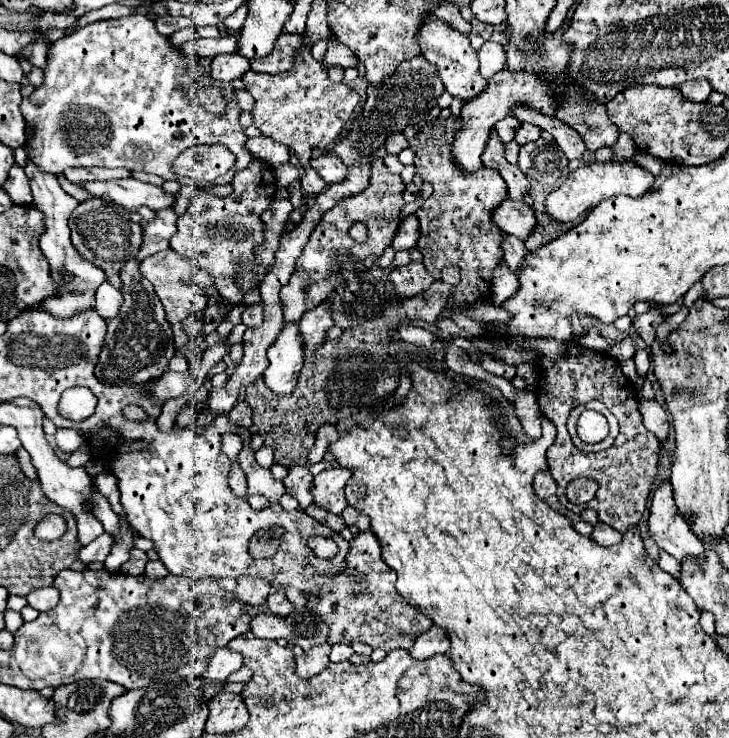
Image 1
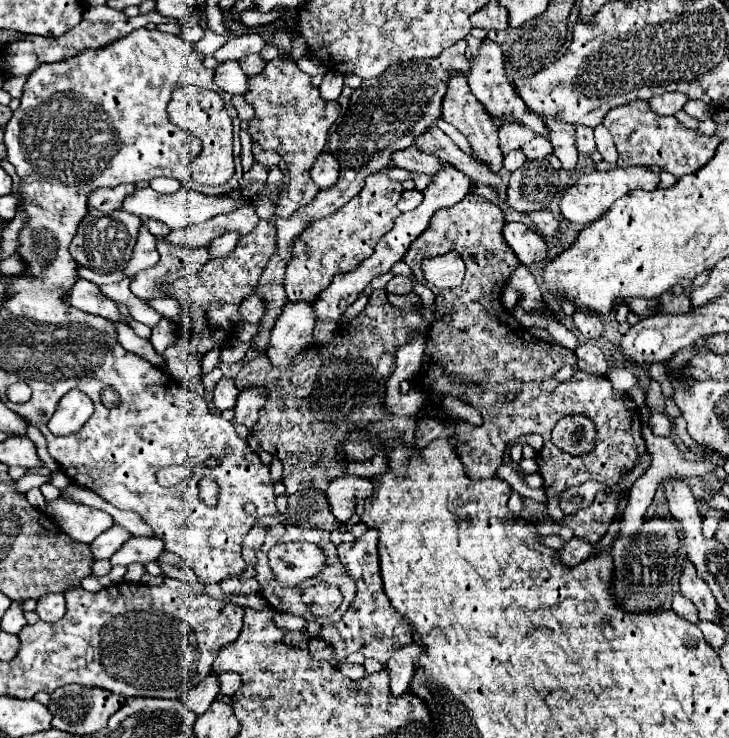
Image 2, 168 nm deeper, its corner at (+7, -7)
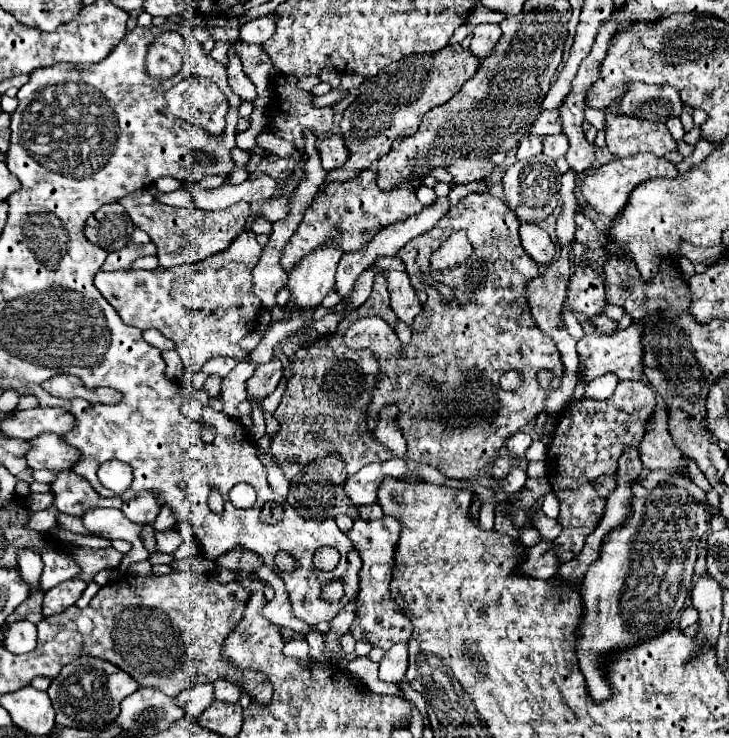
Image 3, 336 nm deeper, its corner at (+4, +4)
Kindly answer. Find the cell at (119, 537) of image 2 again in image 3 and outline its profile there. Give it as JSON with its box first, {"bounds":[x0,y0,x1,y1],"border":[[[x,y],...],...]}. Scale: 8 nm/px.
{"bounds":[121,493,161,525],"border":[[[145,493],[143,497],[137,497],[135,501],[123,503],[121,511],[129,521],[133,521],[137,525],[147,525],[147,523],[155,521],[161,507],[159,507],[159,501],[155,501],[155,497],[151,497],[151,493]]]}

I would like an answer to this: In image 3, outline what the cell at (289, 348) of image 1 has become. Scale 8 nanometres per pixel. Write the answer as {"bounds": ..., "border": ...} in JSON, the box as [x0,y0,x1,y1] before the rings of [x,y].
{"bounds":[287,245,343,313],"border":[[[327,245],[327,249],[317,249],[303,257],[303,263],[299,263],[289,275],[287,289],[291,291],[299,313],[319,307],[323,297],[333,289],[335,269],[341,255],[343,253],[339,253],[335,245]]]}

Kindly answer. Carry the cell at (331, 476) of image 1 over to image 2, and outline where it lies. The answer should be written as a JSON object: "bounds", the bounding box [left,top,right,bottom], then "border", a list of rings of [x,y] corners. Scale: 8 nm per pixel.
{"bounds":[326,476,374,522],"border":[[[344,476],[344,478],[332,480],[330,486],[328,486],[328,490],[326,490],[332,514],[340,522],[346,522],[354,514],[356,500],[372,496],[372,490],[374,490],[374,486],[372,486],[370,478]]]}

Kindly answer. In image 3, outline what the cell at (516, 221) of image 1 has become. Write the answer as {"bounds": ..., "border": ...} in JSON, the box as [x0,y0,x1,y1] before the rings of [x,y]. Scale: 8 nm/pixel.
{"bounds":[519,223,555,263],"border":[[[521,223],[519,229],[521,235],[521,243],[523,249],[527,251],[527,255],[537,261],[537,263],[549,263],[555,259],[555,243],[551,241],[549,233],[545,229],[541,229],[535,223]]]}

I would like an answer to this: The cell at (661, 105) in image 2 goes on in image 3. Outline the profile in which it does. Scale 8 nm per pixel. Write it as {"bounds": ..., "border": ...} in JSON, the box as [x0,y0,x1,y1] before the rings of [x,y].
{"bounds":[613,83,681,121],"border":[[[631,83],[629,91],[615,103],[613,113],[635,115],[649,121],[667,121],[673,115],[681,113],[681,97],[675,87],[669,85],[645,85]]]}

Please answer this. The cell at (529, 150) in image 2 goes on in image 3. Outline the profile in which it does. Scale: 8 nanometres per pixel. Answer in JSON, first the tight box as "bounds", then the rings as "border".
{"bounds":[543,133,569,159],"border":[[[563,133],[543,137],[543,153],[549,155],[551,159],[563,157],[567,153],[567,147],[569,147],[569,143],[567,143],[567,137]]]}

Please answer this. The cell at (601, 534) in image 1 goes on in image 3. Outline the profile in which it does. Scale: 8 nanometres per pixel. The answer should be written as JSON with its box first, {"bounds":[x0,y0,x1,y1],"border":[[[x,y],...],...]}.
{"bounds":[519,541,559,579],"border":[[[541,541],[535,547],[527,549],[519,571],[523,575],[537,577],[537,579],[549,579],[549,577],[553,577],[557,573],[559,561],[555,559],[557,553],[555,553],[555,549],[553,549],[551,543],[553,541]]]}

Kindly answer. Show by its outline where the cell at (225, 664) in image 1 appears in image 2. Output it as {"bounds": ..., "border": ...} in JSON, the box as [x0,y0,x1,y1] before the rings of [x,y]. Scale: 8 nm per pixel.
{"bounds":[186,672,220,716],"border":[[[212,672],[210,676],[206,676],[194,690],[190,690],[190,694],[188,694],[188,698],[186,698],[186,706],[188,706],[192,712],[196,712],[198,716],[204,714],[204,712],[210,708],[210,704],[216,700],[216,696],[218,696],[218,692],[220,692],[220,688],[218,688],[218,678],[216,678],[216,676],[218,676],[216,672]]]}

